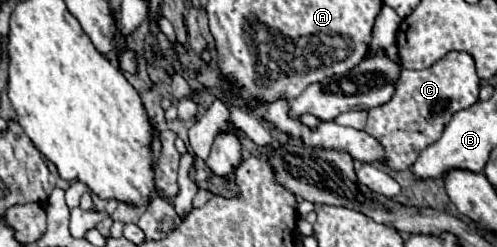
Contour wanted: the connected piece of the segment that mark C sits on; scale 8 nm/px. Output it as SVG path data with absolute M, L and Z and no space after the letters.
M447 52L441 60L425 70L403 68L395 82L393 98L369 110L363 132L373 136L383 146L383 164L389 170L407 170L423 148L439 140L453 114L479 100L479 88L481 78L477 76L473 56L467 52Z

